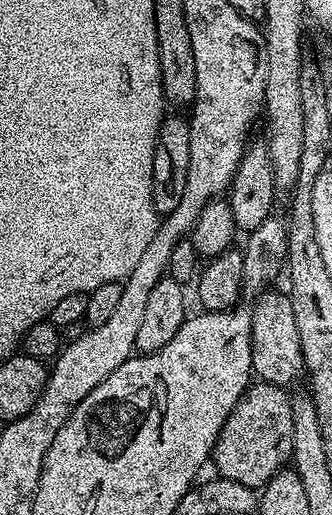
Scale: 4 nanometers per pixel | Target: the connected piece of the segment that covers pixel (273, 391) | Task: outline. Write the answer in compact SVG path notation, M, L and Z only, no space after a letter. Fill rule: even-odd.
M255 382L233 406L215 443L213 464L224 480L241 482L241 486L259 490L269 483L281 466L291 459L293 450L293 410L286 387Z

